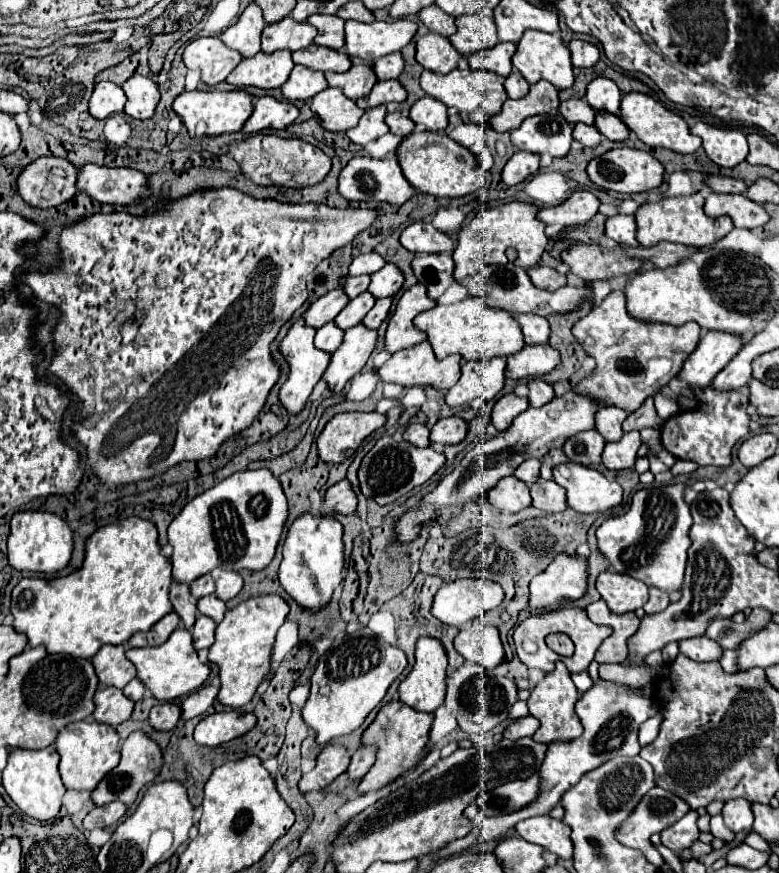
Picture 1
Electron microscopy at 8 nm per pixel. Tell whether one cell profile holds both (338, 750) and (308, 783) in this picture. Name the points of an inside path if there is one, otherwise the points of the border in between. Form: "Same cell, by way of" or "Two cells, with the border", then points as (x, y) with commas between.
Same cell, by way of (321, 767)

